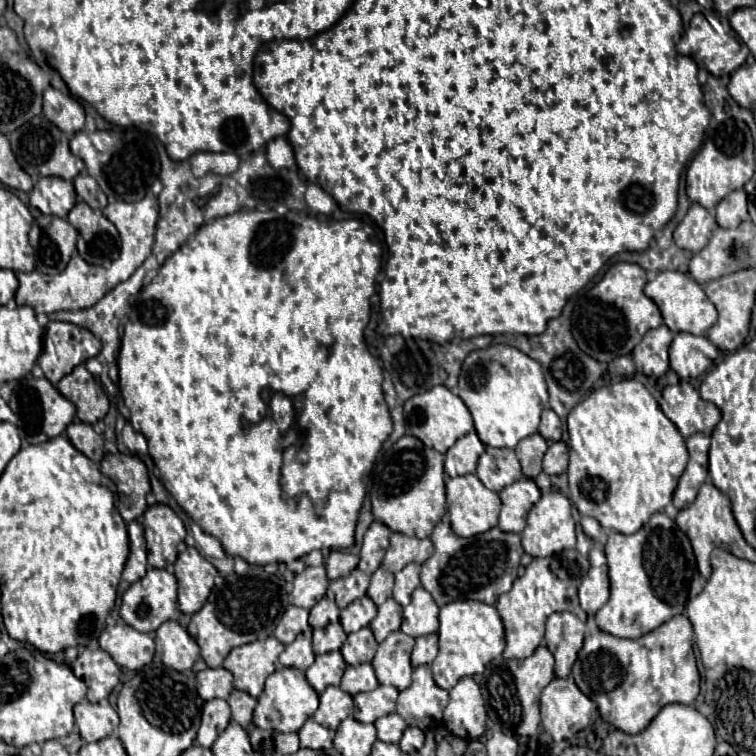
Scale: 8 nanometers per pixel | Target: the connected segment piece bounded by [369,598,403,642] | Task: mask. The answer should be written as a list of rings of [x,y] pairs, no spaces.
[[[393,598],[385,600],[385,602],[379,606],[377,616],[375,616],[375,618],[371,620],[371,624],[369,624],[369,628],[373,630],[377,642],[383,642],[391,632],[399,630],[399,626],[401,626],[401,612],[403,612],[401,606],[399,606]]]

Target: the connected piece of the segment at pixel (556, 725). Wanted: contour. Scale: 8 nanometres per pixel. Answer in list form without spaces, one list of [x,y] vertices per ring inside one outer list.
[[[553,678],[541,694],[541,722],[555,742],[569,740],[585,730],[595,712],[591,702],[573,682],[573,678]]]

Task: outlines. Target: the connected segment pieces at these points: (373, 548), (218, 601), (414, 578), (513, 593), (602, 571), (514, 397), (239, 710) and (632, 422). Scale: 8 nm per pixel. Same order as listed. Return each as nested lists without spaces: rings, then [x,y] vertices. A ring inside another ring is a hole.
[[[377,520],[365,532],[363,546],[361,546],[361,562],[359,562],[359,568],[365,574],[371,576],[381,566],[385,550],[389,548],[389,536],[391,536],[391,530]]]
[[[231,574],[225,578],[225,586],[215,588],[207,604],[193,614],[188,633],[197,640],[201,648],[201,658],[209,668],[219,668],[227,654],[243,644],[267,638],[279,624],[285,608],[289,606],[283,580],[277,576],[239,576]]]
[[[407,564],[401,572],[395,574],[395,588],[393,588],[393,598],[401,604],[407,606],[411,602],[413,590],[419,586],[419,564]]]
[[[533,558],[533,562],[525,568],[525,574],[513,582],[513,588],[507,594],[501,594],[497,600],[497,612],[505,624],[507,646],[503,656],[505,658],[527,658],[535,652],[535,648],[543,642],[545,634],[545,620],[553,612],[571,610],[579,618],[585,620],[585,612],[579,608],[577,596],[571,592],[565,580],[561,580],[551,570],[553,558]]]
[[[607,566],[591,568],[587,576],[583,578],[579,586],[579,602],[581,608],[589,614],[589,622],[593,622],[591,616],[597,614],[597,610],[609,600],[609,574]]]
[[[507,344],[473,350],[465,358],[459,374],[459,398],[469,408],[481,442],[495,448],[515,448],[519,440],[535,434],[539,416],[549,402],[541,364]]]
[[[233,690],[233,694],[227,698],[229,706],[231,706],[231,714],[233,714],[233,720],[243,726],[243,728],[249,728],[251,726],[251,718],[253,718],[253,710],[257,706],[257,700],[251,698],[247,692],[241,692],[241,690]]]
[[[623,378],[611,386],[593,390],[587,400],[579,402],[567,416],[569,424],[569,492],[581,516],[595,518],[603,528],[633,534],[655,512],[661,512],[673,498],[677,482],[687,466],[685,440],[677,426],[661,412],[651,392],[635,378]]]

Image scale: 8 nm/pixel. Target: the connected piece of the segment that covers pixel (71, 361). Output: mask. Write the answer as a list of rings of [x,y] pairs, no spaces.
[[[49,322],[43,350],[37,364],[43,368],[45,378],[57,386],[57,382],[75,366],[97,356],[101,342],[85,328],[67,322]]]

